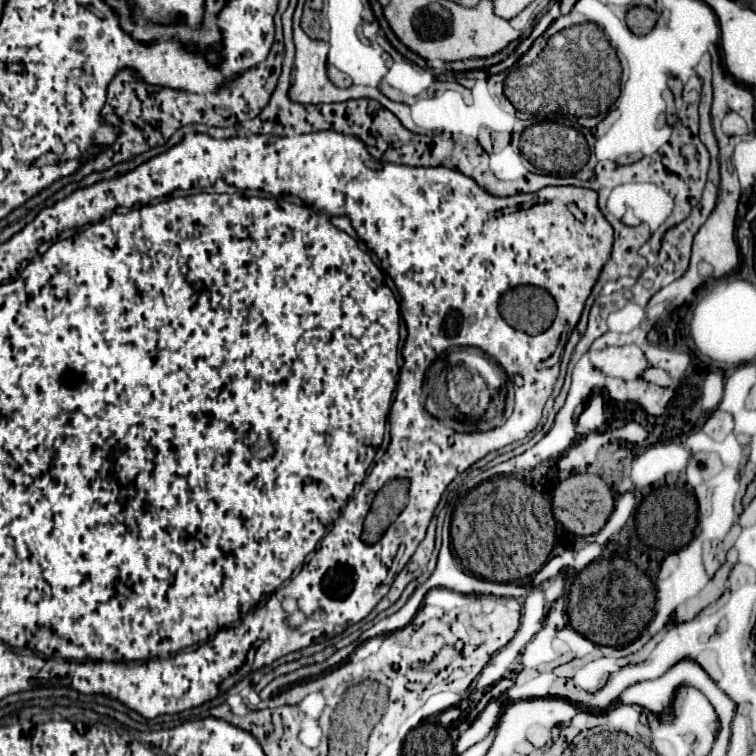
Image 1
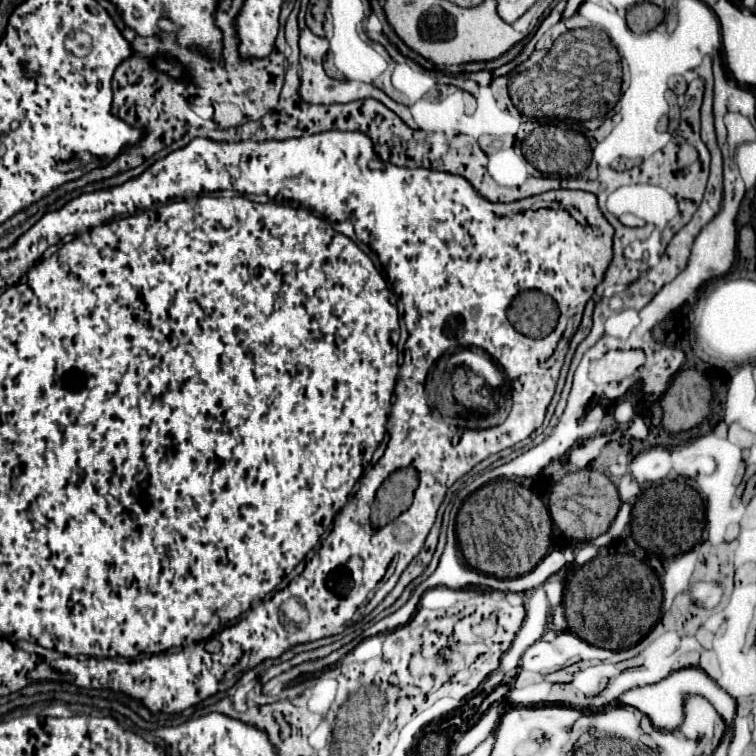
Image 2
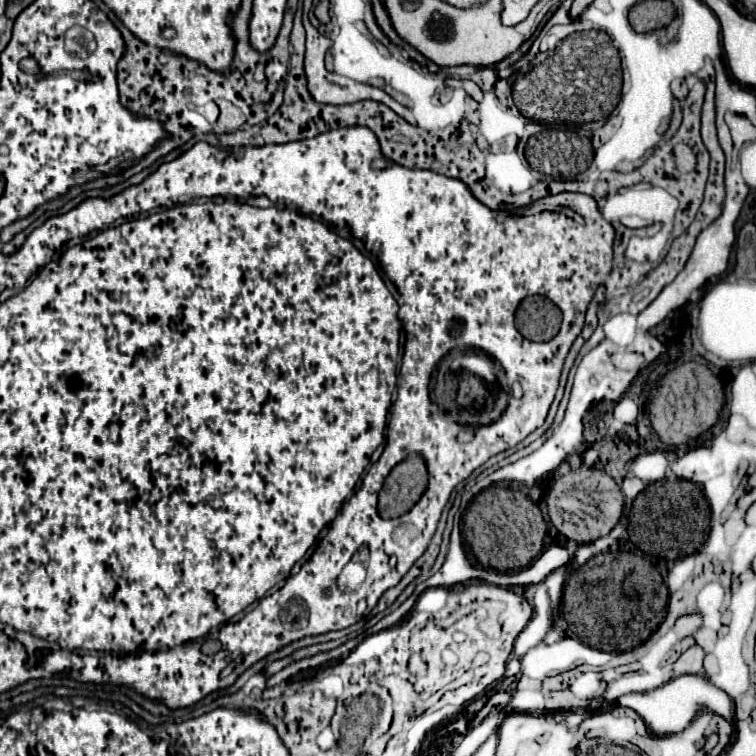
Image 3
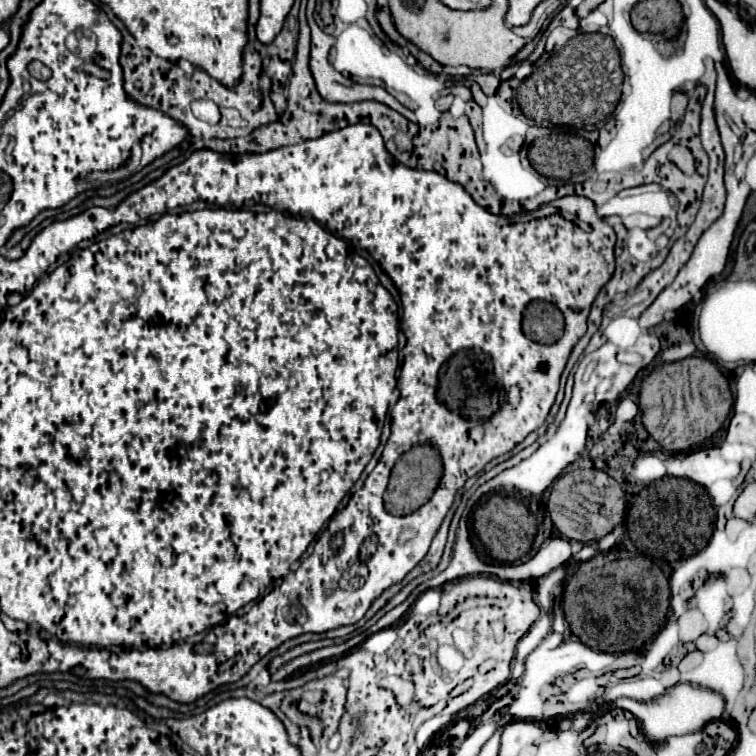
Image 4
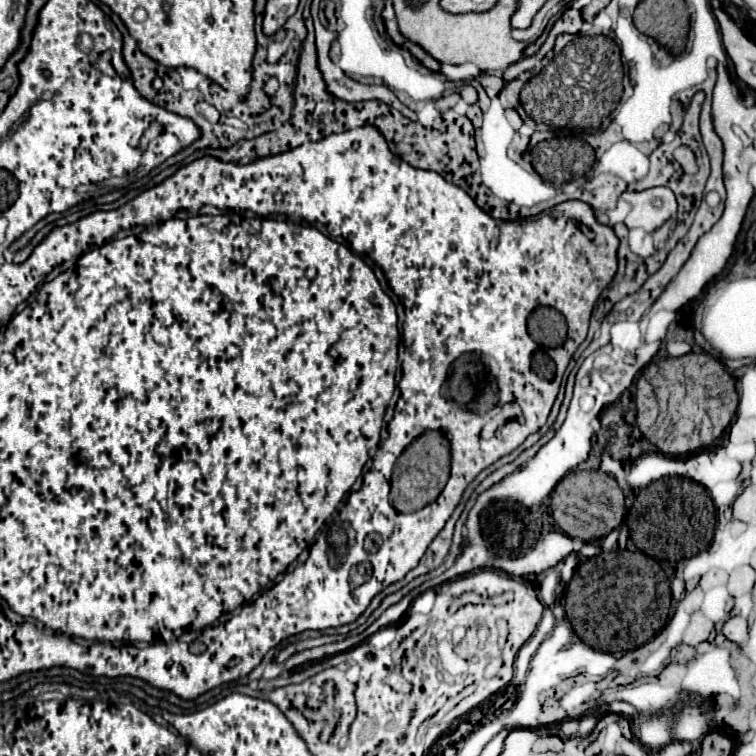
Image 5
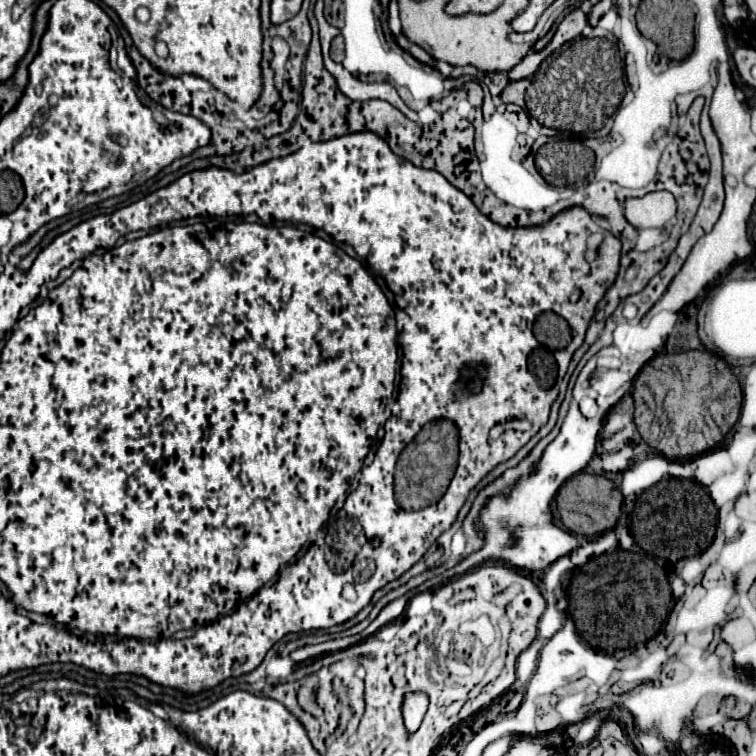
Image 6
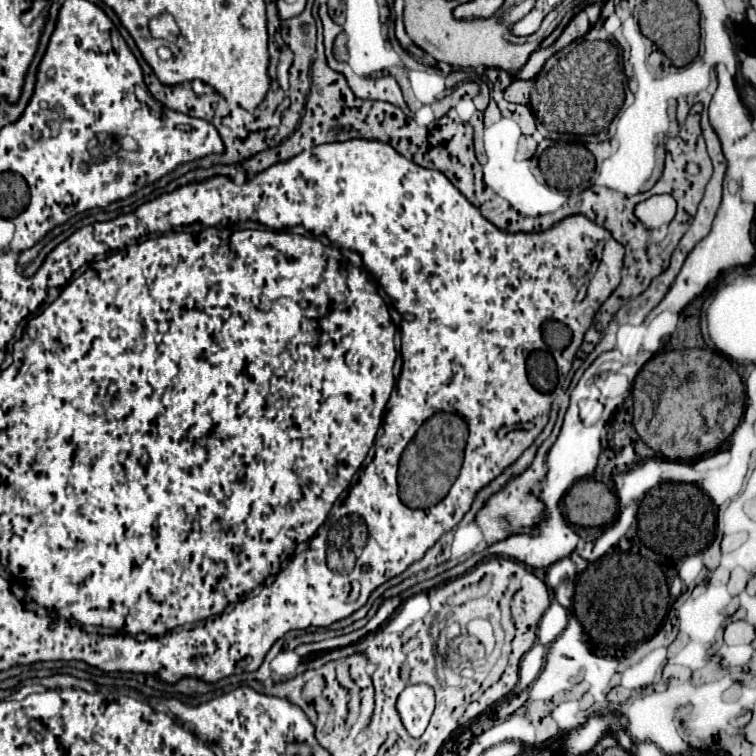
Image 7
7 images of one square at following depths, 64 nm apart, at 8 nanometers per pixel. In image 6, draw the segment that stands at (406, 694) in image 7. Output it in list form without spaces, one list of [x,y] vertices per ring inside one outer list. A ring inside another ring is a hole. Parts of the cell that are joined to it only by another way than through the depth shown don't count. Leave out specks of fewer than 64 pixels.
[[[408,694],[404,698],[404,706],[402,706],[402,714],[404,714],[404,724],[408,732],[418,730],[422,716],[428,708],[428,698],[426,694]]]

